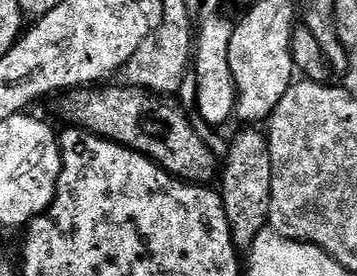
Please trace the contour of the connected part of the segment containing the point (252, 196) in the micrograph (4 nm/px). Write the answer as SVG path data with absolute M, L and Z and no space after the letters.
M244 129L232 140L219 178L223 186L219 193L229 218L230 234L236 249L241 252L248 251L252 242L266 229L269 199L272 198L272 156L267 137L258 129Z

